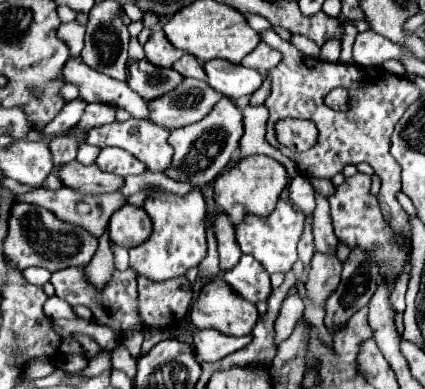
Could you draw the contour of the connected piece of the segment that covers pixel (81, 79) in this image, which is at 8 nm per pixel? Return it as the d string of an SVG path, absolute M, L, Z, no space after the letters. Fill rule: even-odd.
M80 57L68 59L64 65L64 81L80 87L80 97L88 103L112 103L116 109L126 109L136 119L148 119L148 101L130 91L128 83L110 79L100 71L86 67Z

